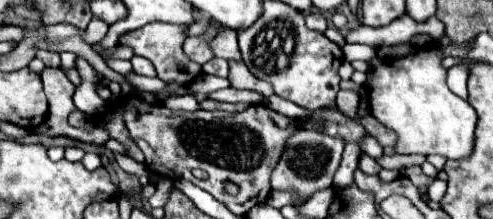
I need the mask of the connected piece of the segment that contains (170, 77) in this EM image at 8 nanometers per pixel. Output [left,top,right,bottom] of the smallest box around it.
[120,22,202,86]

